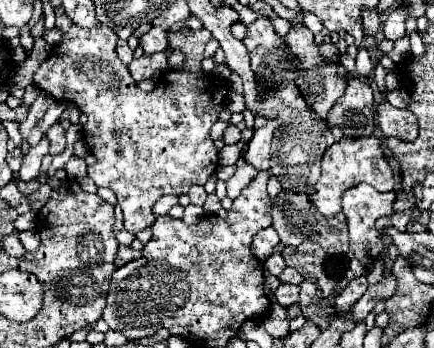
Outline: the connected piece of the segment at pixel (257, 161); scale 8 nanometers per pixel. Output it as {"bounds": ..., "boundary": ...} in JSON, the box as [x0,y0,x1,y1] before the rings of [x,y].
{"bounds":[244,119,280,171],"boundary":[[[278,119],[268,121],[264,127],[256,129],[252,141],[248,143],[248,149],[244,153],[244,161],[250,163],[252,167],[256,167],[258,171],[270,169],[270,159],[272,159],[270,143],[272,143],[272,137],[274,137],[274,131],[278,125],[280,125]]]}

